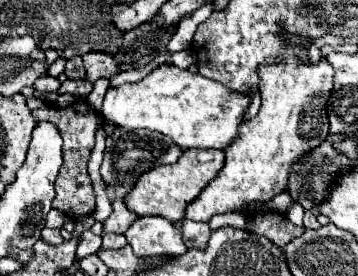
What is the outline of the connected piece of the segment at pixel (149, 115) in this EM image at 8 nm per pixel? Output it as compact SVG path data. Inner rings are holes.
M161 64L143 80L109 88L101 112L105 120L125 130L149 128L175 140L183 150L187 148L219 148L223 150L235 136L241 116L247 110L249 98L241 92L231 92L219 82L181 70L173 64Z

